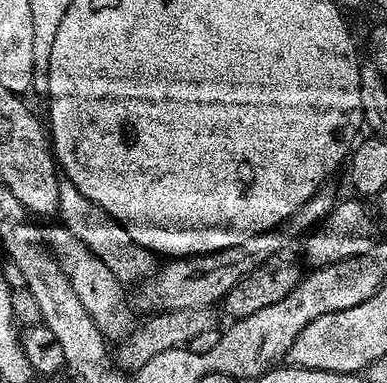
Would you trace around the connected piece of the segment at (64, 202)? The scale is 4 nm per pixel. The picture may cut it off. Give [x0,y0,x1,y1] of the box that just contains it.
[57,184,159,283]

